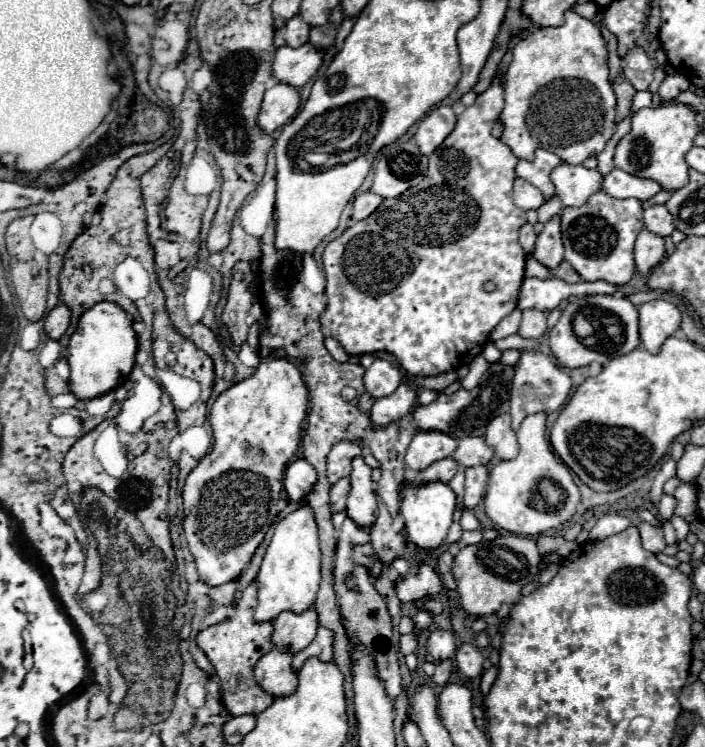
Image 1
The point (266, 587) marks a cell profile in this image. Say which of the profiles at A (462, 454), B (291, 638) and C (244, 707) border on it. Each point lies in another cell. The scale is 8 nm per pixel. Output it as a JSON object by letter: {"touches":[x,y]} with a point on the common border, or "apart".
{"A":"apart","B":{"touches":[291,612]},"C":{"touches":[256,606]}}

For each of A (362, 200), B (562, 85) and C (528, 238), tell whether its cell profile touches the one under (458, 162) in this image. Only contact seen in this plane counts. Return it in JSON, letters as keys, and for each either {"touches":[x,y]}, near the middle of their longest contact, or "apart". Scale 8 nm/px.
{"A":{"touches":[370,214]},"B":{"touches":[509,148]},"C":{"touches":[518,240]}}

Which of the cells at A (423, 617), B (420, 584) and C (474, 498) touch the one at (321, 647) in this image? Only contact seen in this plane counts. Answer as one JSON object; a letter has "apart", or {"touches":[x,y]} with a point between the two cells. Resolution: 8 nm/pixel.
{"A":"apart","B":"apart","C":"apart"}

